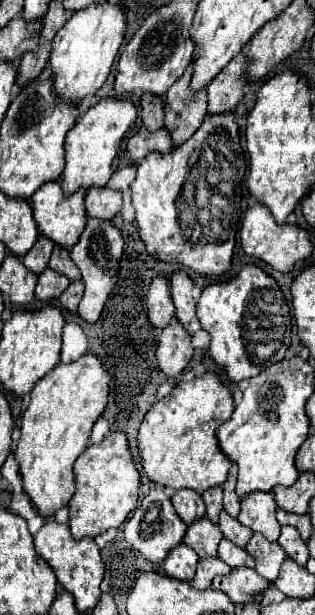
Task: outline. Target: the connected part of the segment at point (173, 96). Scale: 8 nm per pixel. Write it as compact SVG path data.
M194 62L186 68L182 78L166 92L166 118L164 126L172 132L174 146L186 142L198 128L206 116L208 94L206 88L194 92L190 88Z

